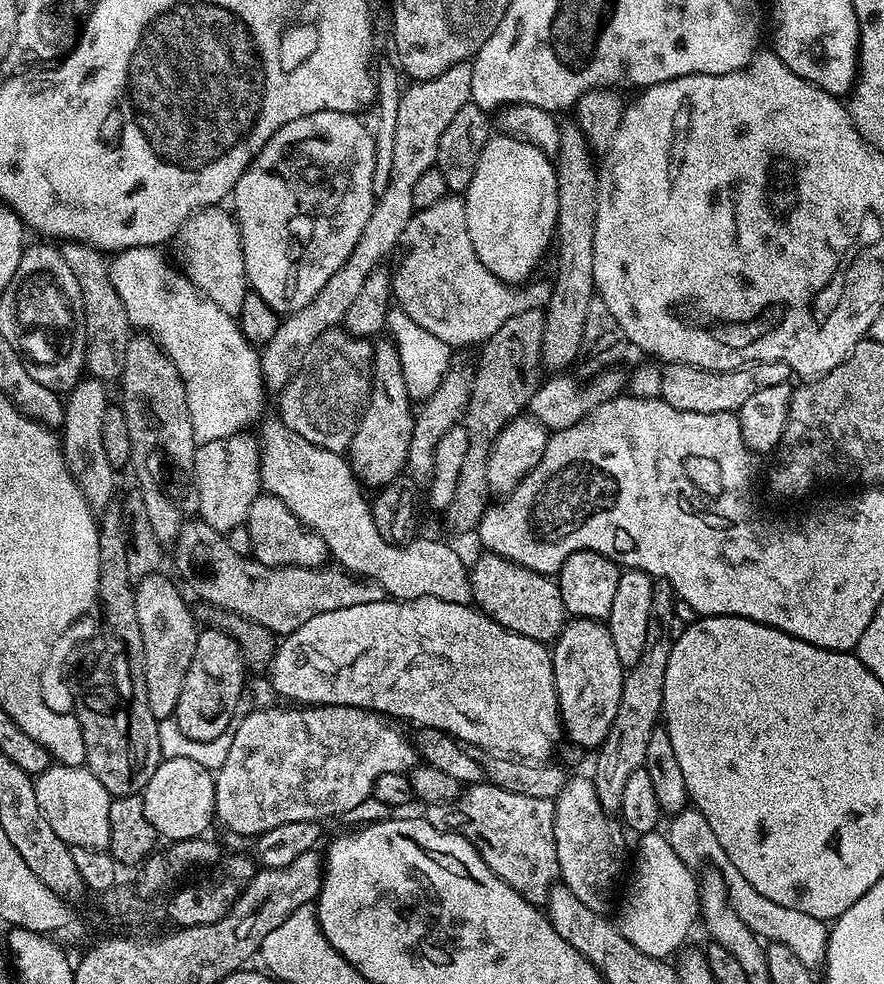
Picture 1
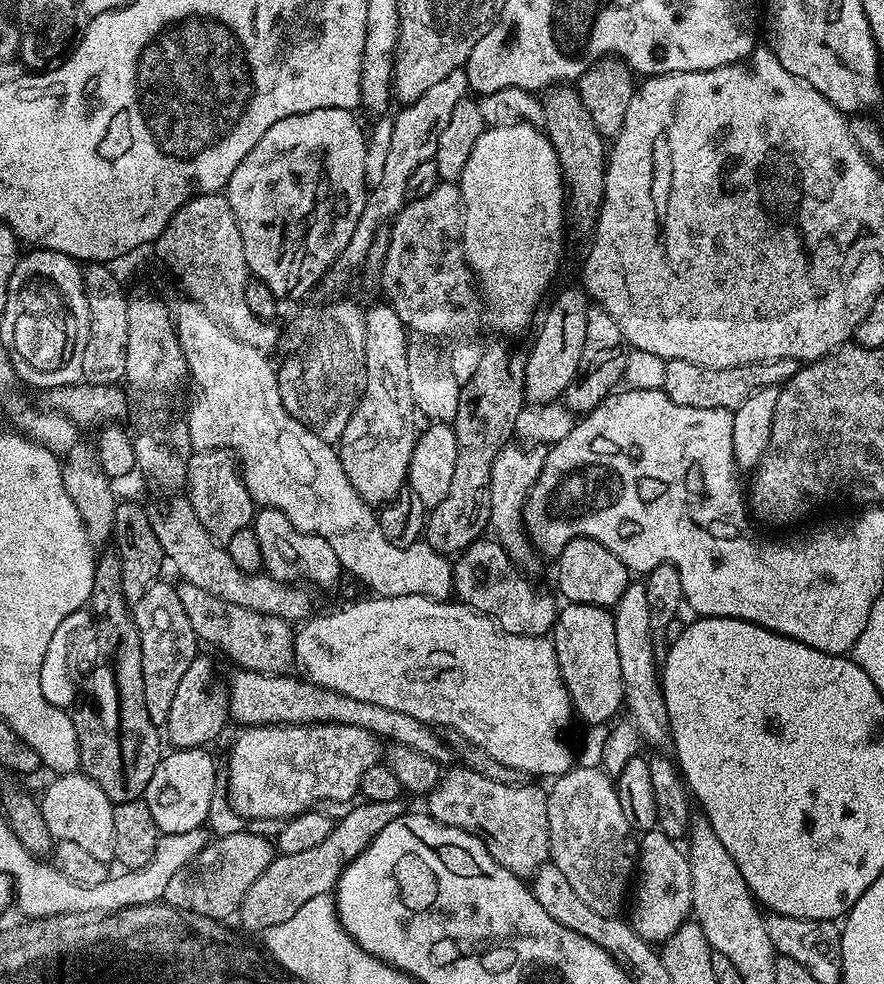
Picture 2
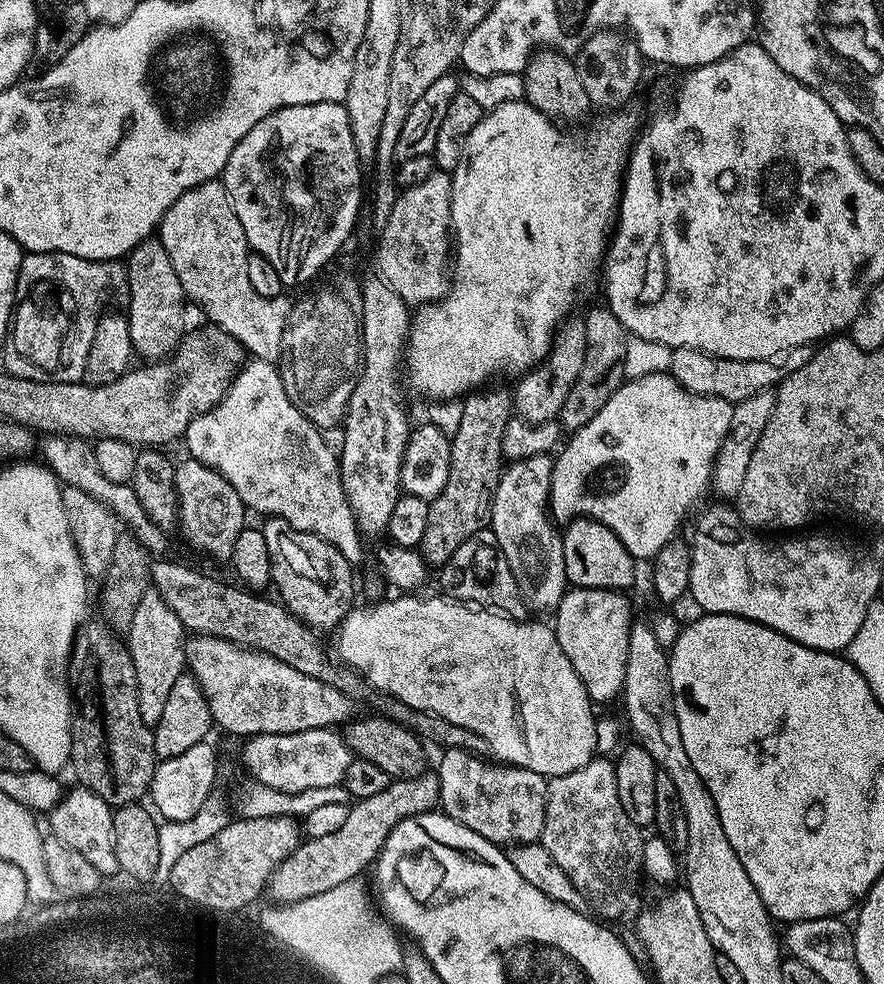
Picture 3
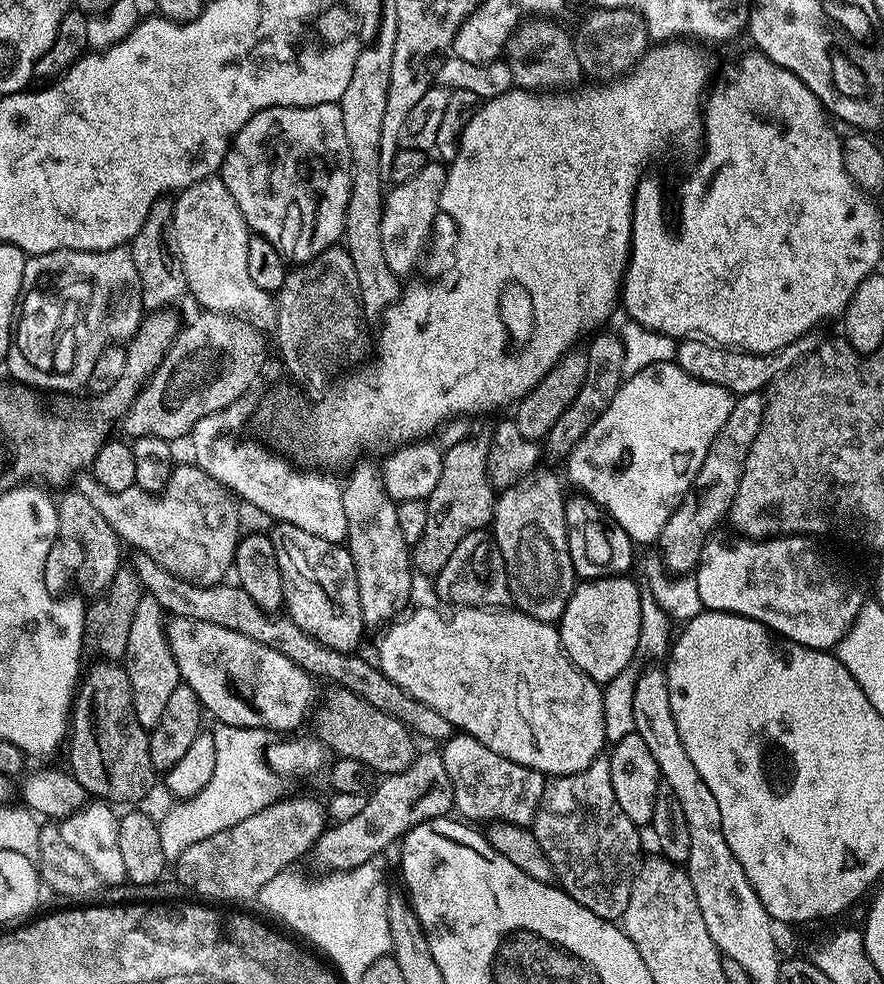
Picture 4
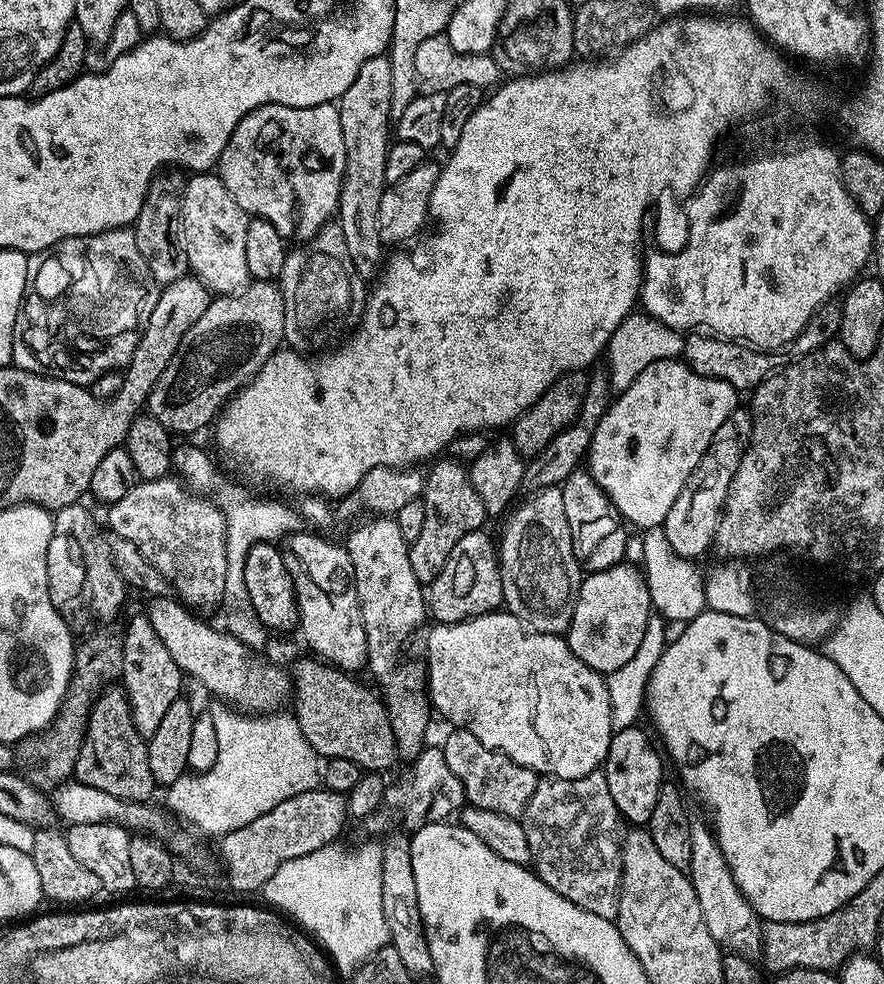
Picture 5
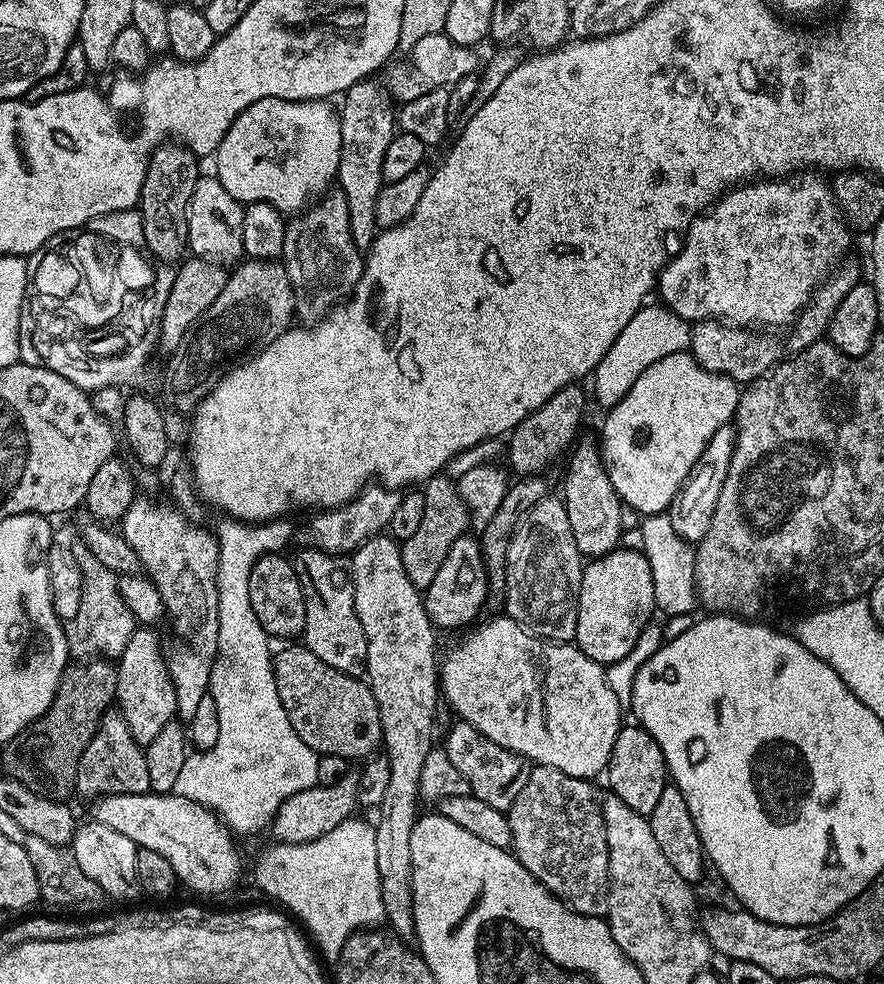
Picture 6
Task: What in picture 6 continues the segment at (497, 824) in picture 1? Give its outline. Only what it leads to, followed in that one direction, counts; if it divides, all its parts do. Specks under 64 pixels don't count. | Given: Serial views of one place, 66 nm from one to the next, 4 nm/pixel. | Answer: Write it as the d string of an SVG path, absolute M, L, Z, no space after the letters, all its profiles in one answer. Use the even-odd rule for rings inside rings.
M463 722L456 725L448 732L448 737L442 741L444 752L454 762L454 767L466 782L470 782L471 795L477 796L482 802L490 806L506 810L522 794L522 786L526 786L530 771L529 761L519 756L517 752L511 752L508 748L498 746L490 742L490 738L483 736L474 726Z

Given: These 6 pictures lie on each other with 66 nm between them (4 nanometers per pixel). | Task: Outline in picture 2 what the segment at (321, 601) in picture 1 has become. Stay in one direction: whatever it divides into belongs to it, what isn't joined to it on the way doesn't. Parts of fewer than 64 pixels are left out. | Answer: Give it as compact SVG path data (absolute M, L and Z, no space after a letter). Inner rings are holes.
M187 499L173 500L176 501L169 512L152 510L149 511L148 517L154 526L154 534L158 534L158 542L162 546L167 563L176 567L183 583L202 586L202 590L218 598L226 598L226 602L235 602L238 606L246 606L246 610L258 610L262 614L277 616L289 622L304 622L313 615L312 596L303 583L276 580L263 571L251 573L240 570L234 564L234 558L230 558L227 547L217 542L202 526L202 522L198 522L198 514L194 514Z

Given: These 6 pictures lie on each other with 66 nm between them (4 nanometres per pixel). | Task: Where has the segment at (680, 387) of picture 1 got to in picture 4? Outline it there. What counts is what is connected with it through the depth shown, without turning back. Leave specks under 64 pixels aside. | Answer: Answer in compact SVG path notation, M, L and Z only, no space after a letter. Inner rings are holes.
M816 330L807 332L805 336L798 338L781 352L773 352L767 356L722 348L703 338L684 338L677 343L675 363L679 364L686 374L704 383L725 388L727 392L732 393L733 397L745 396L751 392L767 389L777 376L781 376L785 370L798 363L802 357L809 356L822 343L820 334Z

